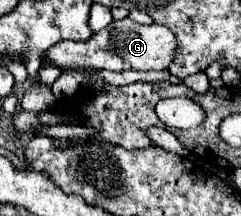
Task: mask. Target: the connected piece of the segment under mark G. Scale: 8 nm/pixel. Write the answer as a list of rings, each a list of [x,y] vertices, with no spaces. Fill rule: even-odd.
[[[131,19],[109,23],[105,29],[95,33],[89,41],[61,41],[53,45],[45,61],[55,63],[61,69],[107,69],[107,71],[163,71],[169,67],[175,55],[175,39],[167,27],[161,25],[139,25]]]

